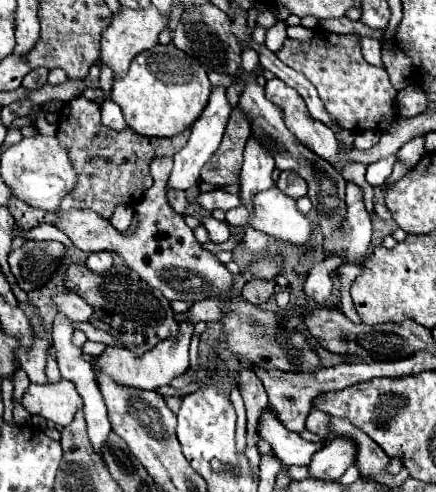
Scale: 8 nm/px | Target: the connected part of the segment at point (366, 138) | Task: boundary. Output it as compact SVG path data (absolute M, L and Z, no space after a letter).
M366 130L366 132L356 134L356 138L354 138L354 146L356 146L356 148L360 148L360 150L366 150L366 148L372 148L372 146L376 144L376 140L378 140L378 138L380 138L380 136L378 136L378 132Z

